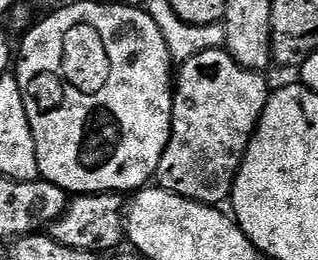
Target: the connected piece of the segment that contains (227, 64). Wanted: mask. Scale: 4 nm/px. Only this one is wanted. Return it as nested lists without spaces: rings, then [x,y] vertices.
[[[225,49],[197,53],[197,57],[178,68],[177,78],[173,83],[171,136],[154,173],[158,186],[164,187],[169,193],[192,199],[194,203],[223,205],[230,200],[235,175],[267,104],[269,86],[263,78],[260,72],[246,71],[241,65],[237,65],[237,61],[233,61],[233,57]]]

